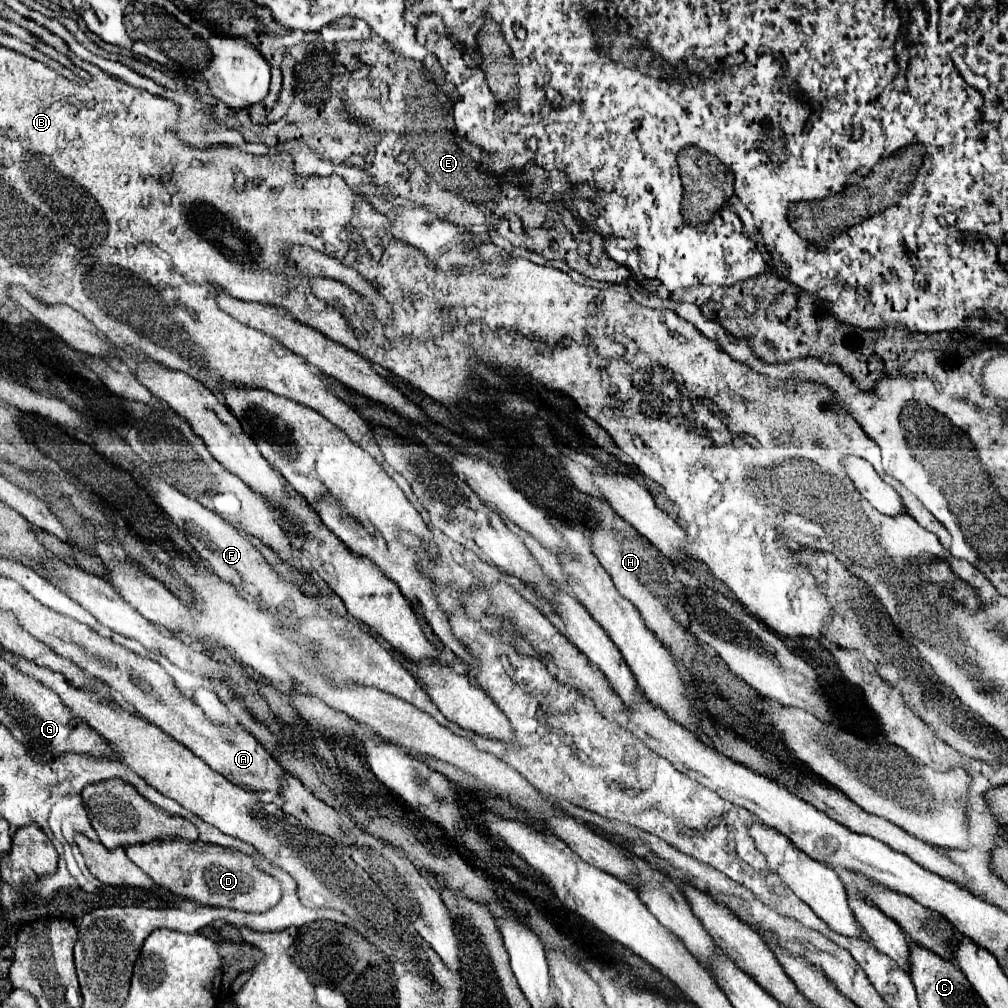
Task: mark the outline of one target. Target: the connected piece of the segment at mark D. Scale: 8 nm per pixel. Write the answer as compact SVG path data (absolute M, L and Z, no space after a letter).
M172 838L132 844L126 848L126 856L158 886L200 904L226 906L242 912L266 912L282 898L282 884L274 876L262 872L252 856L242 854L236 848Z

